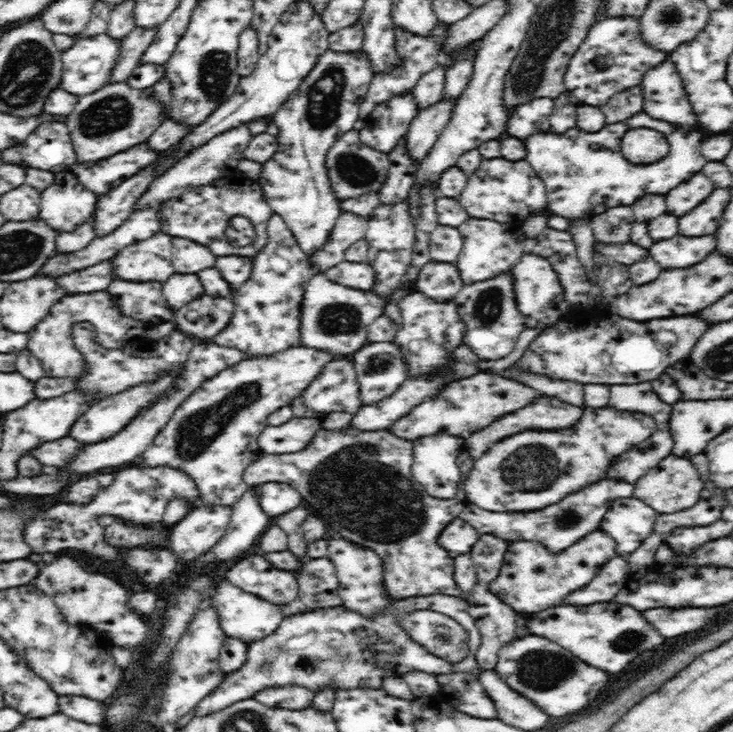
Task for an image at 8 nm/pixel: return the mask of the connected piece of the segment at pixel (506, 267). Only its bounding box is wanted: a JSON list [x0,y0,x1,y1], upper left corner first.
[454,217,525,285]

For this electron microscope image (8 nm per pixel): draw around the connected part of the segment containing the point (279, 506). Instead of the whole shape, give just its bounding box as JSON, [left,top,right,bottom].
[255,482,302,517]

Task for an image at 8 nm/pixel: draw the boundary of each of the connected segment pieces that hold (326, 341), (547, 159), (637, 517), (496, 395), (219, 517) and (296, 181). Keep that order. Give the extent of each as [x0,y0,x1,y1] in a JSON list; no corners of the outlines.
[[301,273,384,357],[524,112,706,219],[599,498,658,558],[388,372,536,440],[170,506,232,560],[258,49,373,257]]

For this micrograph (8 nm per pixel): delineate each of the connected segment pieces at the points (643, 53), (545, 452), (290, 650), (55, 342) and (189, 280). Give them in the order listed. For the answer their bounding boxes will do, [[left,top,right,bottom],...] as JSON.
[[564,17,670,106],[463,408,656,512],[195,594,481,716],[28,291,148,378],[164,274,202,310]]

